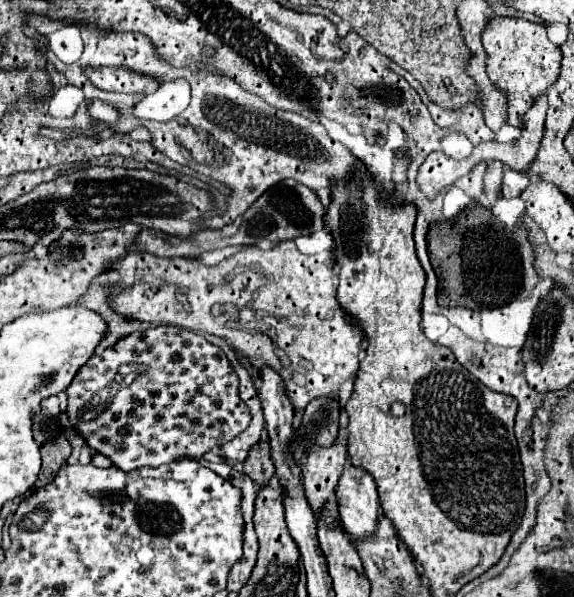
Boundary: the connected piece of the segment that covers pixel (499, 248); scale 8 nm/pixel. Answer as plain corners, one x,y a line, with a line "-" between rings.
480,203
466,207
456,219
432,223
428,255
440,281
440,303
448,307
492,309
514,301
522,289
522,265
512,239
512,229
500,223

